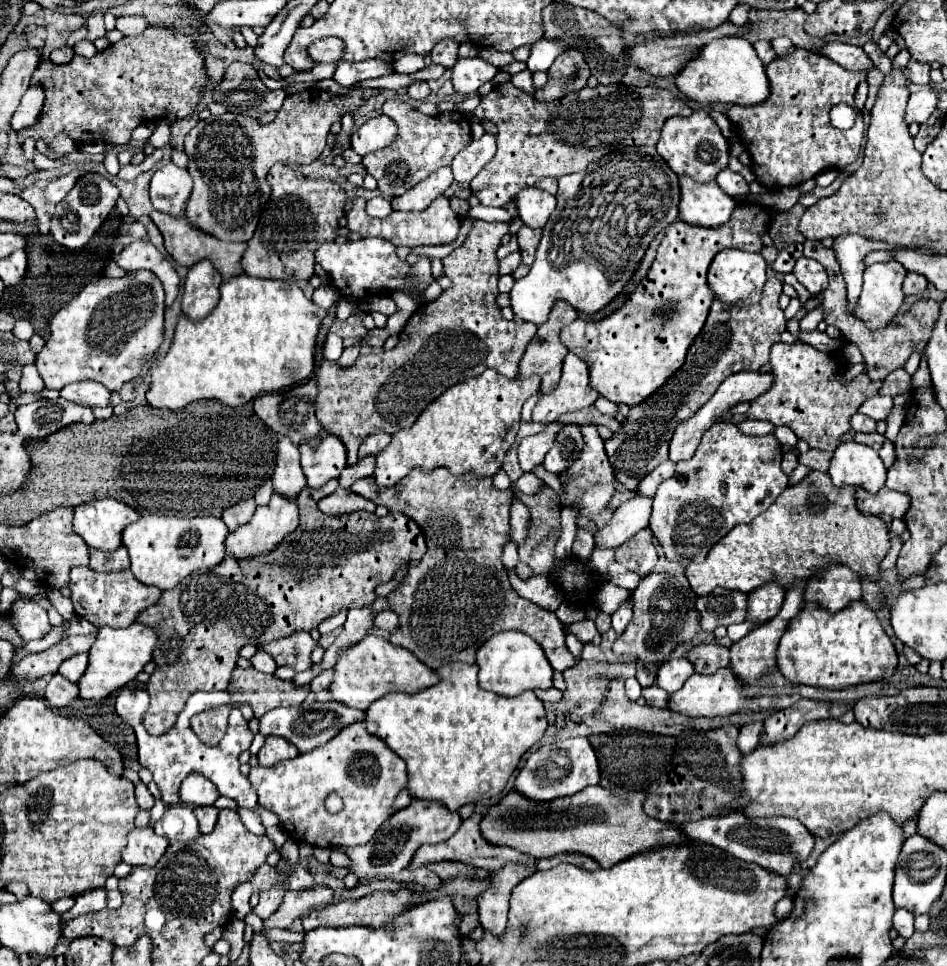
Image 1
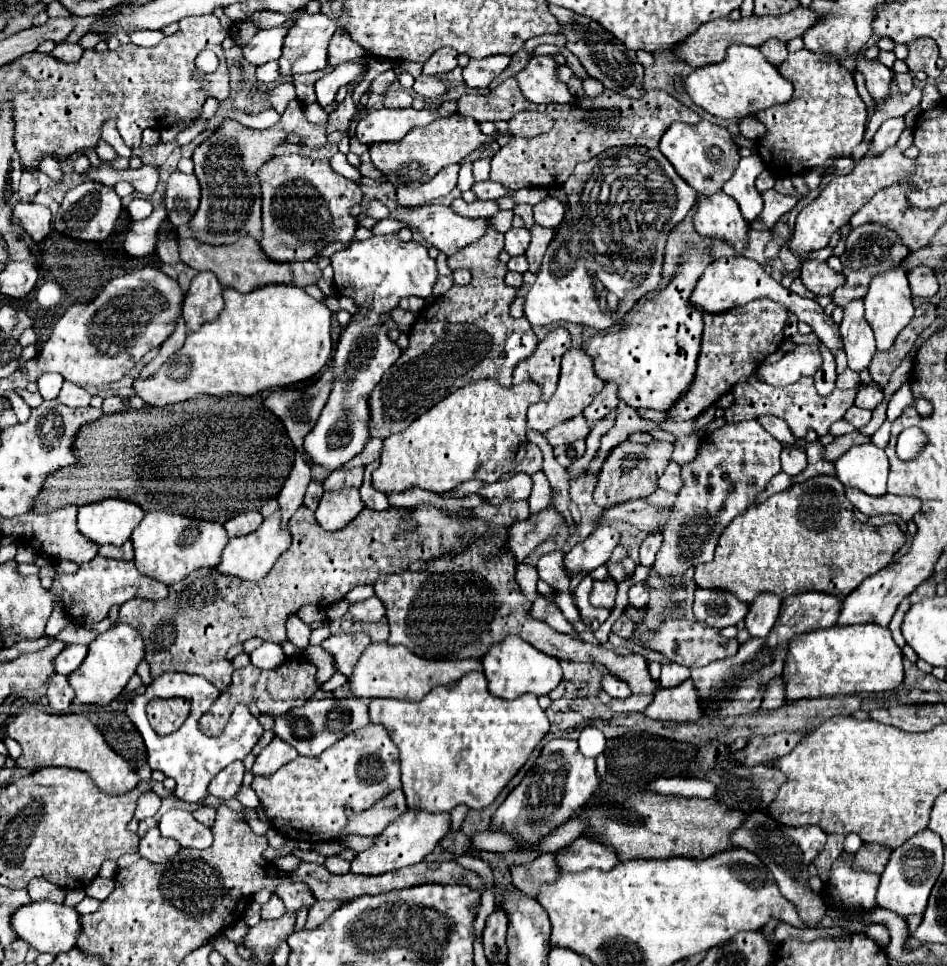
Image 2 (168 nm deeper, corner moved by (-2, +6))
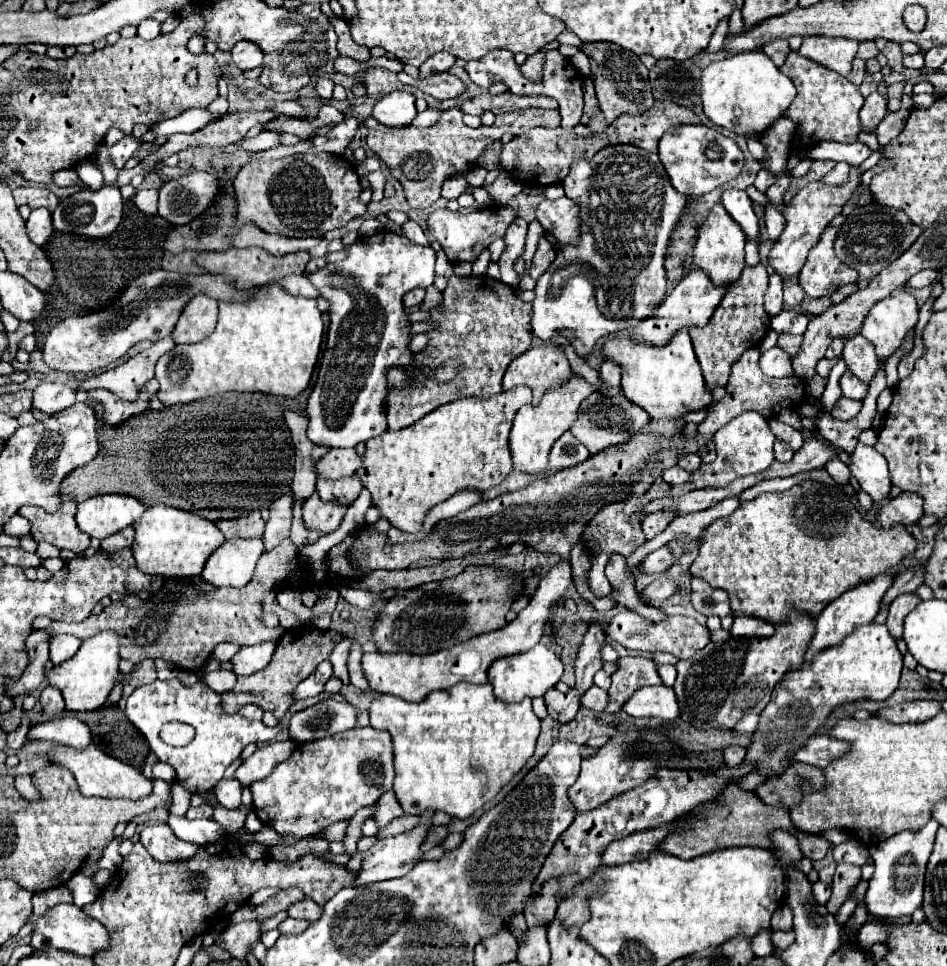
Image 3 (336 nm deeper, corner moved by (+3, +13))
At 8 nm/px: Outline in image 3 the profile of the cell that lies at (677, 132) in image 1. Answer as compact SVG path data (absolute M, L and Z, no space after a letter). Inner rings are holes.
M703 124L673 126L673 130L667 130L659 142L659 158L673 182L673 188L689 196L707 194L713 188L733 180L743 166L743 152L735 140Z

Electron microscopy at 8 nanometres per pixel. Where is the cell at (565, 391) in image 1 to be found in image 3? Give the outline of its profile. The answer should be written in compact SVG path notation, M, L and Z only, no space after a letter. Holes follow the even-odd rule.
M573 374L569 380L565 380L565 384L561 386L555 386L555 388L549 388L539 406L523 406L515 420L513 420L513 428L511 428L511 434L509 434L509 448L511 448L511 454L513 454L513 468L521 470L521 472L529 472L529 474L535 474L535 472L543 472L547 466L549 466L549 450L553 446L553 442L571 428L573 420L577 420L577 410L579 410L579 404L591 394L595 392L597 388L593 384L589 384L583 376L577 376Z

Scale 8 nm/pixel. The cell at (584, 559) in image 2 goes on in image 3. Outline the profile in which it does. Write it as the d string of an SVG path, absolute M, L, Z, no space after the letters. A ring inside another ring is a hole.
M561 558L559 564L555 564L545 578L541 578L537 592L533 594L529 606L517 614L513 622L509 622L505 628L481 634L469 642L455 644L449 650L441 650L427 656L417 656L409 652L397 652L397 654L383 654L383 652L369 652L363 654L361 668L369 682L369 688L381 694L393 694L409 702L421 702L429 692L433 690L445 690L451 688L457 682L471 682L471 684L483 684L487 682L487 668L493 660L501 656L511 656L519 652L527 652L533 648L543 634L543 626L549 620L553 608L557 606L559 598L567 592L567 586L573 582L571 578L571 562Z

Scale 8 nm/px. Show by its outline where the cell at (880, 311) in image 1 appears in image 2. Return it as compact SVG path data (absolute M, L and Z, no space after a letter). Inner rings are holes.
M896 265L896 269L890 269L890 271L874 277L874 281L870 283L868 295L864 297L864 305L866 305L866 321L870 323L870 327L874 331L878 351L890 349L894 345L894 337L898 337L898 333L914 317L914 305L912 305L912 295L910 295L906 273L902 273L902 269Z

